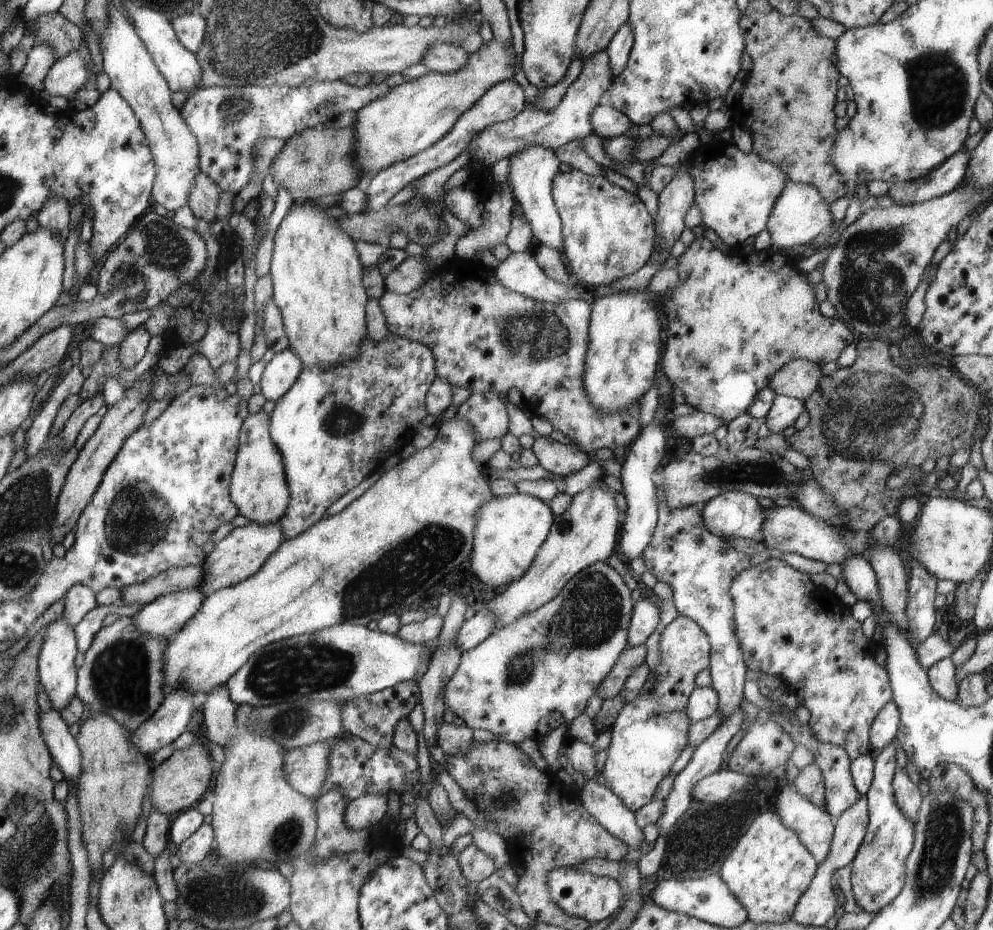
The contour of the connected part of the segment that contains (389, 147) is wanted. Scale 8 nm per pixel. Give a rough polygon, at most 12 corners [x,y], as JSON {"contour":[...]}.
{"contour":[[493,38],[357,112],[361,184],[441,140],[492,86],[513,80]]}

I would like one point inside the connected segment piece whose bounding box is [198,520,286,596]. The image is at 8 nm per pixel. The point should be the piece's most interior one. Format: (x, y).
(244, 551)

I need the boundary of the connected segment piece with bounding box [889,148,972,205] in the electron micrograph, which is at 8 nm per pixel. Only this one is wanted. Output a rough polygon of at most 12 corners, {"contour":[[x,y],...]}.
{"contour":[[963,148],[928,177],[889,188],[910,205],[946,195],[964,182],[971,152]]}

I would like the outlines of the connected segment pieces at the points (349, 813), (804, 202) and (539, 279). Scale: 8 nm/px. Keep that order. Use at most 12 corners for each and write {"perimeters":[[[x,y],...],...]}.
{"perimeters":[[[382,794],[349,802],[348,829],[374,827],[388,811]],[[789,181],[766,228],[771,249],[808,246],[833,224],[822,192]],[[531,252],[495,268],[509,292],[551,304],[579,299],[549,278]]]}

